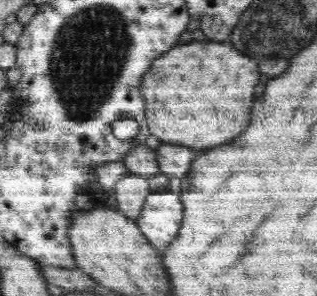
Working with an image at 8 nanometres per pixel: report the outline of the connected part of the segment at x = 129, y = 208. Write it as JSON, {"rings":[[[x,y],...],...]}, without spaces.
{"rings":[[[130,172],[115,184],[112,196],[115,196],[117,200],[117,210],[124,217],[135,221],[139,217],[140,209],[150,193],[147,177]]]}

